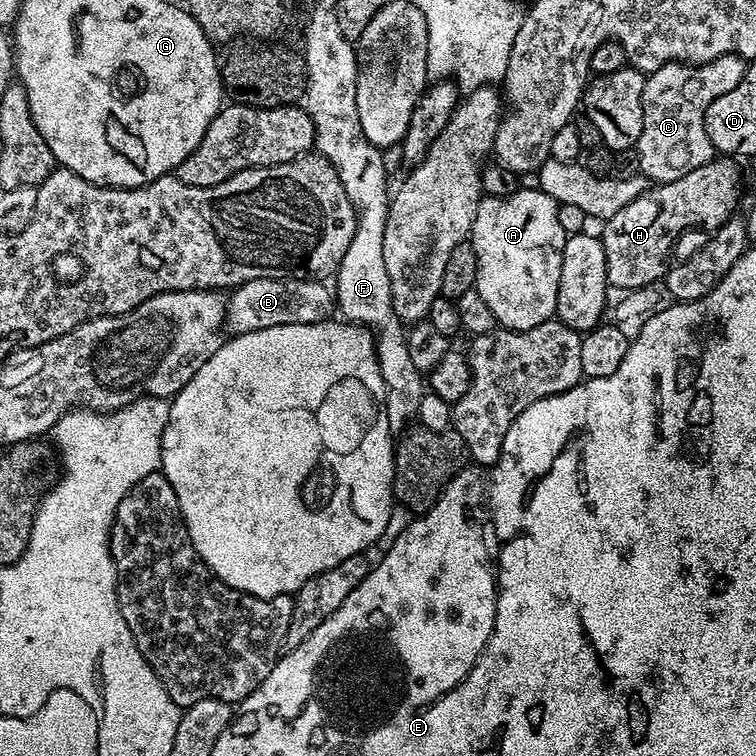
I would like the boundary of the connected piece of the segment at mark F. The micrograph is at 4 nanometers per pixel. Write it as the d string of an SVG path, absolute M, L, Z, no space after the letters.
M320 16L316 24L306 24L305 33L302 55L304 63L311 68L302 104L314 122L314 148L334 166L350 202L356 207L354 238L350 238L350 246L346 246L346 254L334 273L334 304L338 312L340 308L339 315L345 321L361 324L375 333L377 362L384 383L386 418L393 431L400 432L419 417L416 415L420 412L420 406L425 403L426 380L410 360L410 351L407 350L408 332L395 314L391 280L386 272L384 239L390 188L388 192L388 172L384 169L385 153L375 148L366 134L362 134L362 122L358 122L357 49L353 41L347 40L338 24L328 20L328 16Z

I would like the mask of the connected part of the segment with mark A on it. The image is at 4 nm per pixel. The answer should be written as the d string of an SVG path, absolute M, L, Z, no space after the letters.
M520 186L509 196L485 195L474 214L470 241L477 255L475 292L482 294L482 302L490 310L504 306L504 302L518 302L526 298L526 274L540 272L542 264L552 260L552 248L564 248L566 233L559 222L561 205L539 187Z

